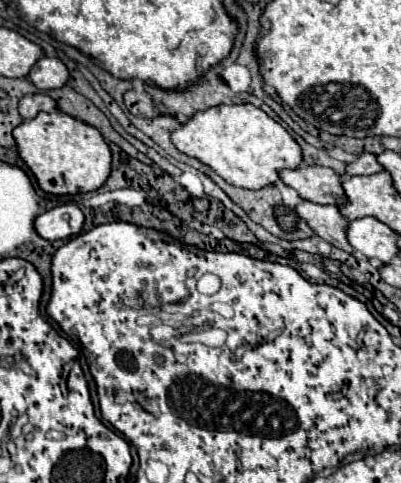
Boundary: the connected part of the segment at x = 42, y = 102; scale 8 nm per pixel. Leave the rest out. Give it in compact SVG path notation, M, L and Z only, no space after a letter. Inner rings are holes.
M32 94L20 100L20 116L24 120L34 118L38 112L54 112L54 110L58 110L58 104L48 94Z

